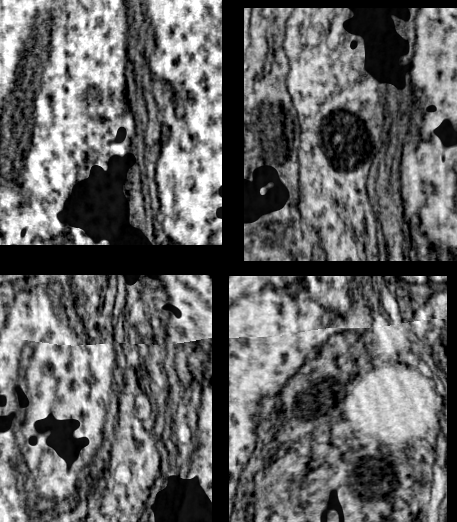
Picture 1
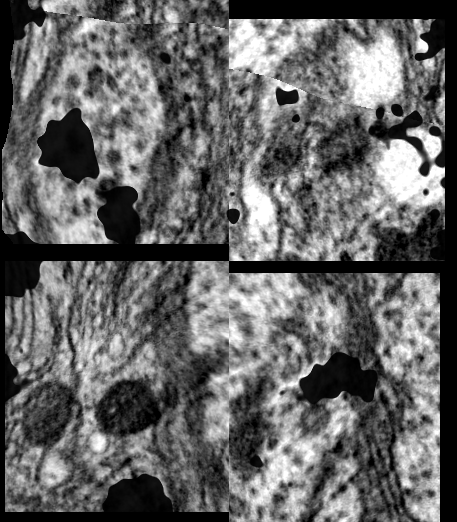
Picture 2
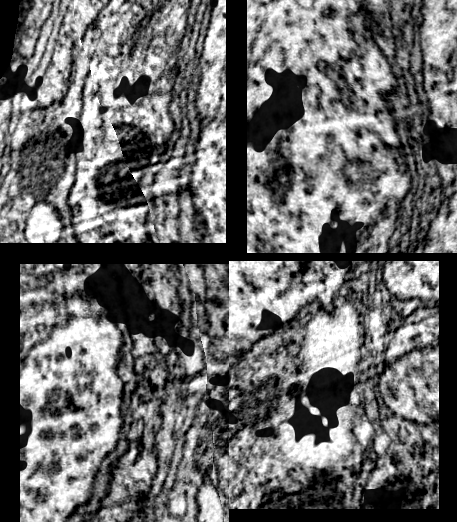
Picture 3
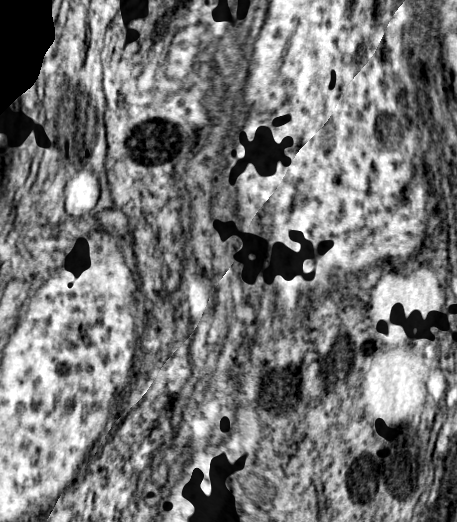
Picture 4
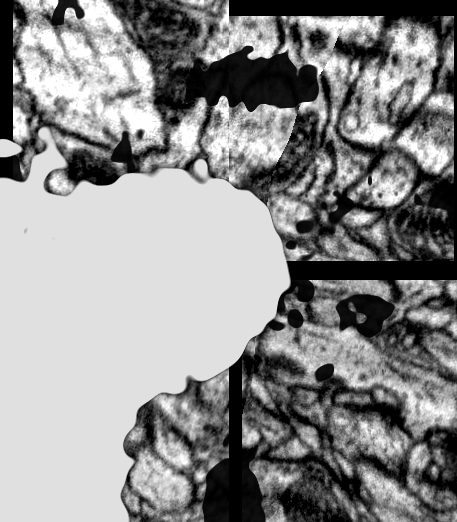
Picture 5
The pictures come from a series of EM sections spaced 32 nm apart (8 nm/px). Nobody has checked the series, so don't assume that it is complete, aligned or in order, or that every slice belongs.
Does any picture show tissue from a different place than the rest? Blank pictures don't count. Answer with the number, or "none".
5

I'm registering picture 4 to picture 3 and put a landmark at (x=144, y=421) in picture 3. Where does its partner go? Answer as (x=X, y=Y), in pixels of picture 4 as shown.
(x=151, y=355)

